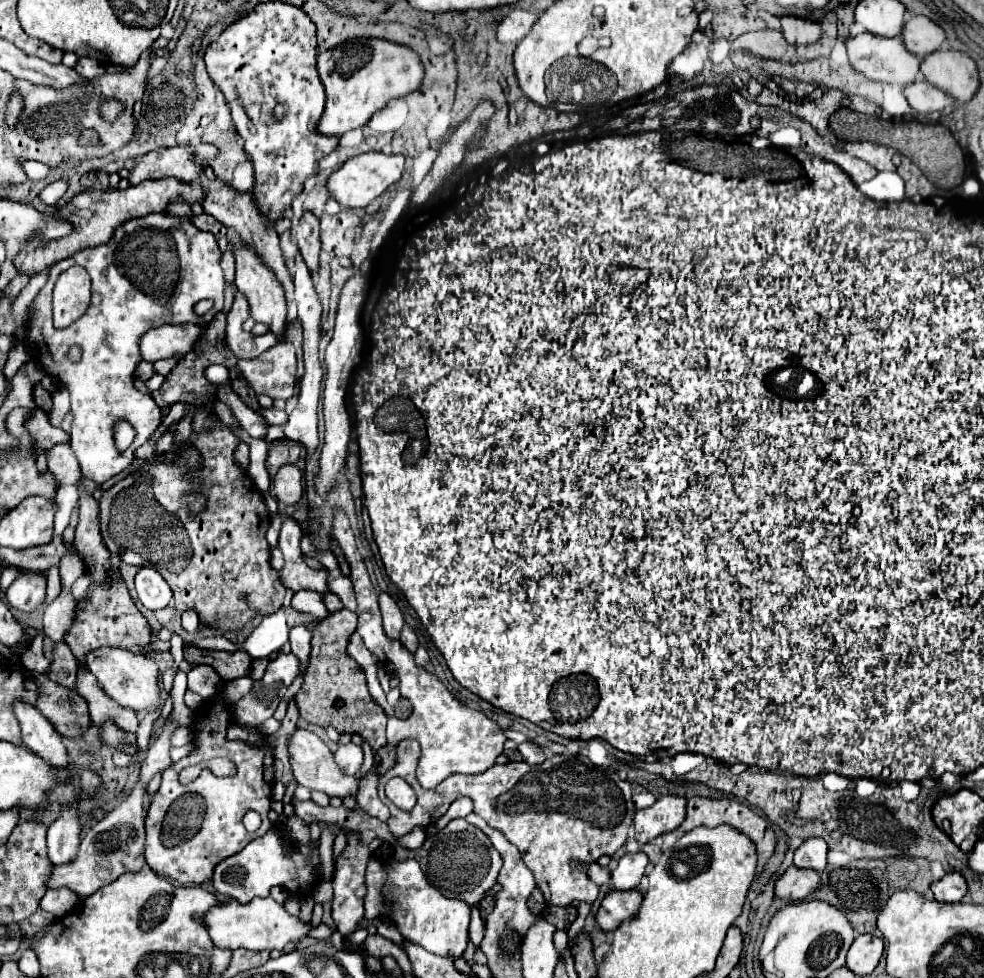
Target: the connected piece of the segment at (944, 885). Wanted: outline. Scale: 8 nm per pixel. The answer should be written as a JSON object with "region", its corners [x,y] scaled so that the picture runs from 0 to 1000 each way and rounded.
{"region":[[[964,892],[946,904],[946,912],[952,922],[975,922],[983,912],[983,904],[975,892]]]}

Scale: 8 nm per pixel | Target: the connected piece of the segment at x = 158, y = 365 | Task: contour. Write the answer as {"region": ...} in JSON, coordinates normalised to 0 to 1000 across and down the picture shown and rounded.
{"region":[[[174,364],[174,366],[170,366],[170,368],[160,368],[160,370],[155,372],[155,378],[158,378],[158,382],[172,382],[182,368],[184,368],[184,364]]]}

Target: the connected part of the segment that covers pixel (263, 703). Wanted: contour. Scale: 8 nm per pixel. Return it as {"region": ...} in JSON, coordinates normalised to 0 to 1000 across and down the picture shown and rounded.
{"region":[[[282,669],[267,689],[265,695],[257,697],[255,710],[247,712],[239,722],[237,730],[243,740],[265,742],[277,732],[284,716],[302,691],[302,673],[298,669]]]}

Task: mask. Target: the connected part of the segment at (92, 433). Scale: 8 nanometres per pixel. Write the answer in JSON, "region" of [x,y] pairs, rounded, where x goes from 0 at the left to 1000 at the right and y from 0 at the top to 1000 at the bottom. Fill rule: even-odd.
{"region":[[[166,217],[133,223],[117,233],[109,249],[78,258],[76,264],[52,272],[48,290],[32,309],[25,352],[27,358],[29,352],[36,352],[38,360],[50,362],[58,374],[56,382],[60,393],[70,399],[74,421],[70,456],[80,470],[84,489],[105,495],[125,483],[135,472],[135,462],[147,454],[164,434],[164,417],[153,405],[135,395],[135,380],[143,370],[139,354],[143,342],[155,333],[202,329],[204,323],[196,319],[196,313],[208,305],[218,307],[218,313],[206,321],[206,327],[214,329],[216,323],[227,317],[227,297],[225,256],[218,241],[198,233],[194,221],[174,221]],[[76,270],[84,272],[92,282],[92,311],[78,329],[58,337],[52,327],[52,299],[60,280]],[[72,354],[82,356],[82,368],[70,370],[68,360]],[[121,429],[137,438],[137,450],[125,462],[119,460],[115,448],[115,438]]]}

